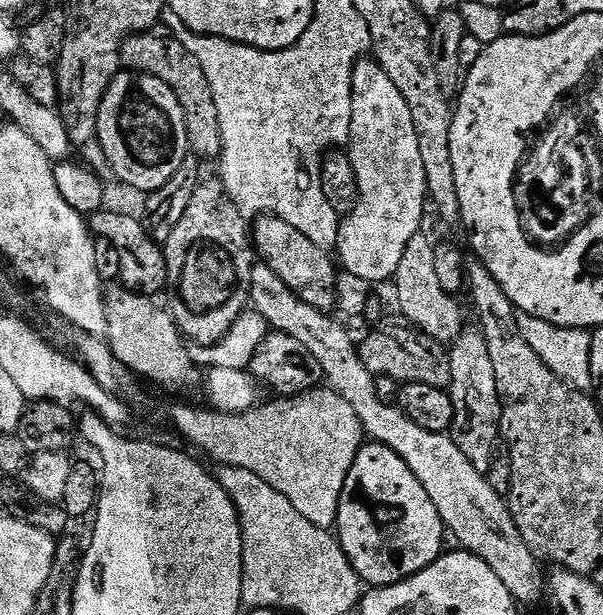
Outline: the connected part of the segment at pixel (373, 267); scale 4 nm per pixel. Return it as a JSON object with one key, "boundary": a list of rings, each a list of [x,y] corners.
{"boundary":[[[372,56],[361,57],[354,68],[354,76],[352,77],[352,107],[350,108],[350,136],[346,143],[346,153],[350,164],[354,164],[354,176],[358,176],[360,201],[356,203],[356,206],[350,213],[343,215],[340,219],[335,249],[339,265],[342,267],[343,273],[358,276],[370,284],[384,282],[387,278],[388,281],[395,279],[398,272],[398,264],[402,264],[402,256],[406,253],[406,244],[410,244],[410,240],[414,240],[414,236],[421,233],[423,226],[420,225],[424,222],[424,205],[427,207],[430,199],[428,196],[428,185],[426,184],[426,168],[422,168],[422,155],[420,155],[418,149],[418,135],[414,132],[414,120],[410,117],[410,107],[406,104],[406,96],[402,96],[402,92],[398,92],[398,87],[394,84],[394,80],[390,80],[390,76],[386,76],[386,72],[376,63],[375,57]]]}

